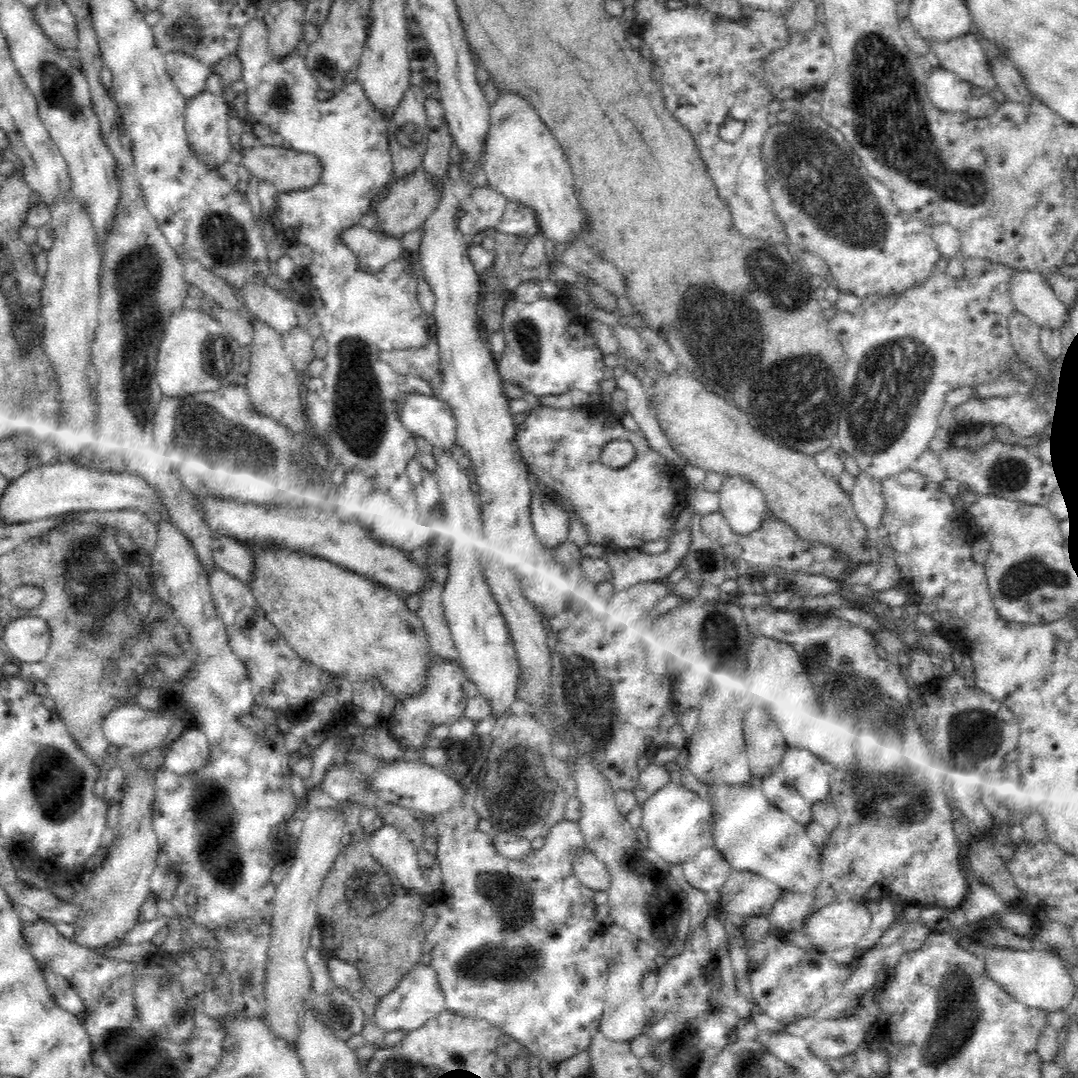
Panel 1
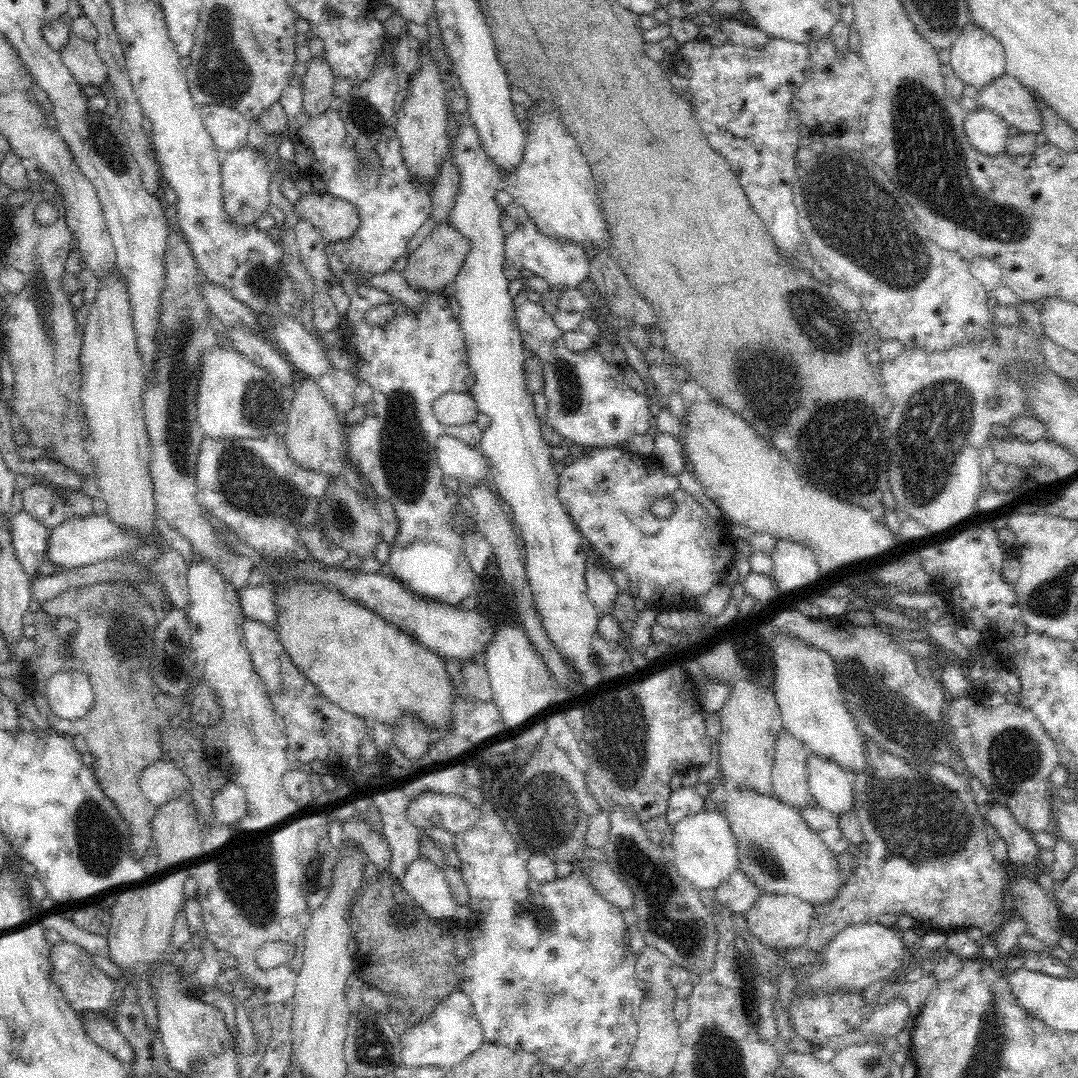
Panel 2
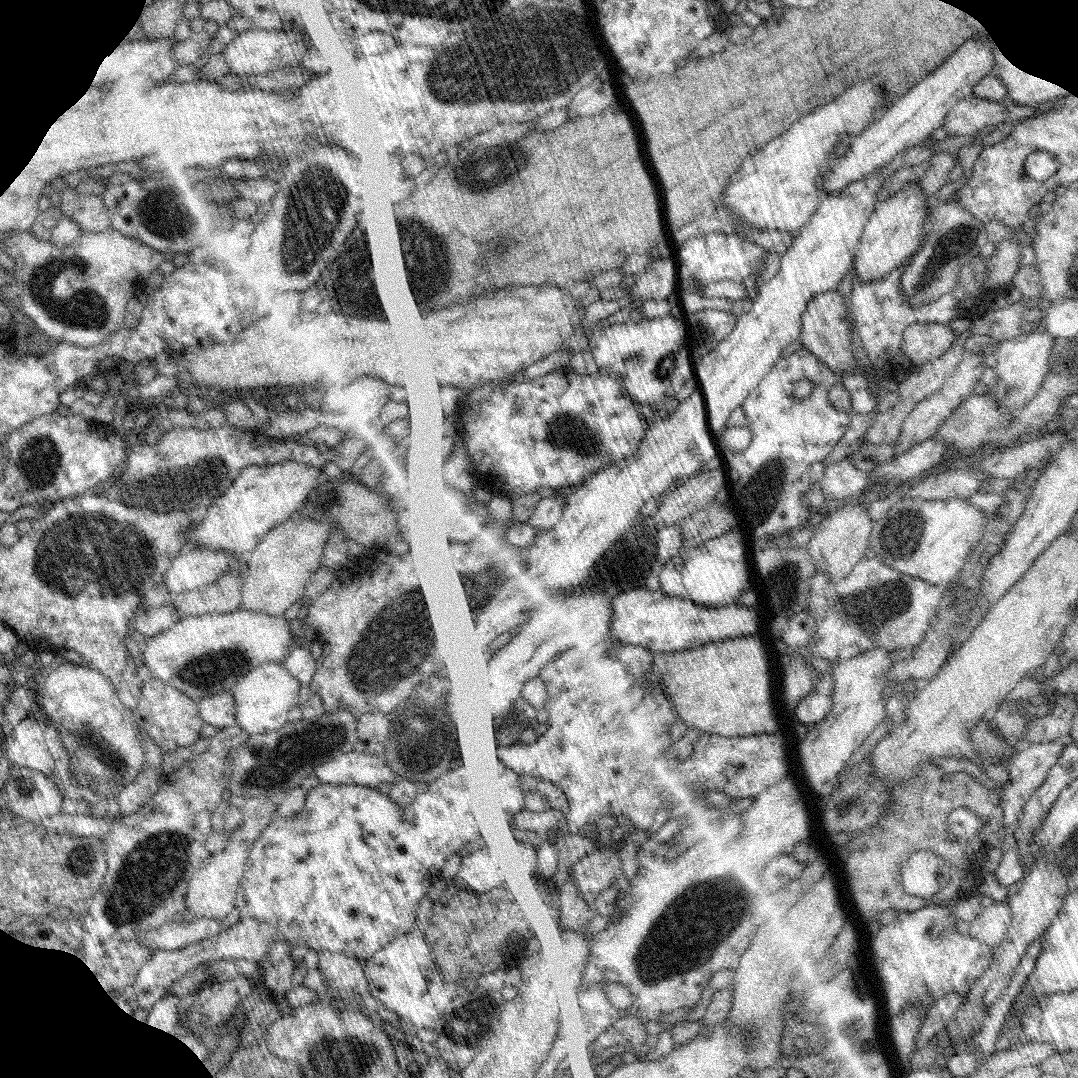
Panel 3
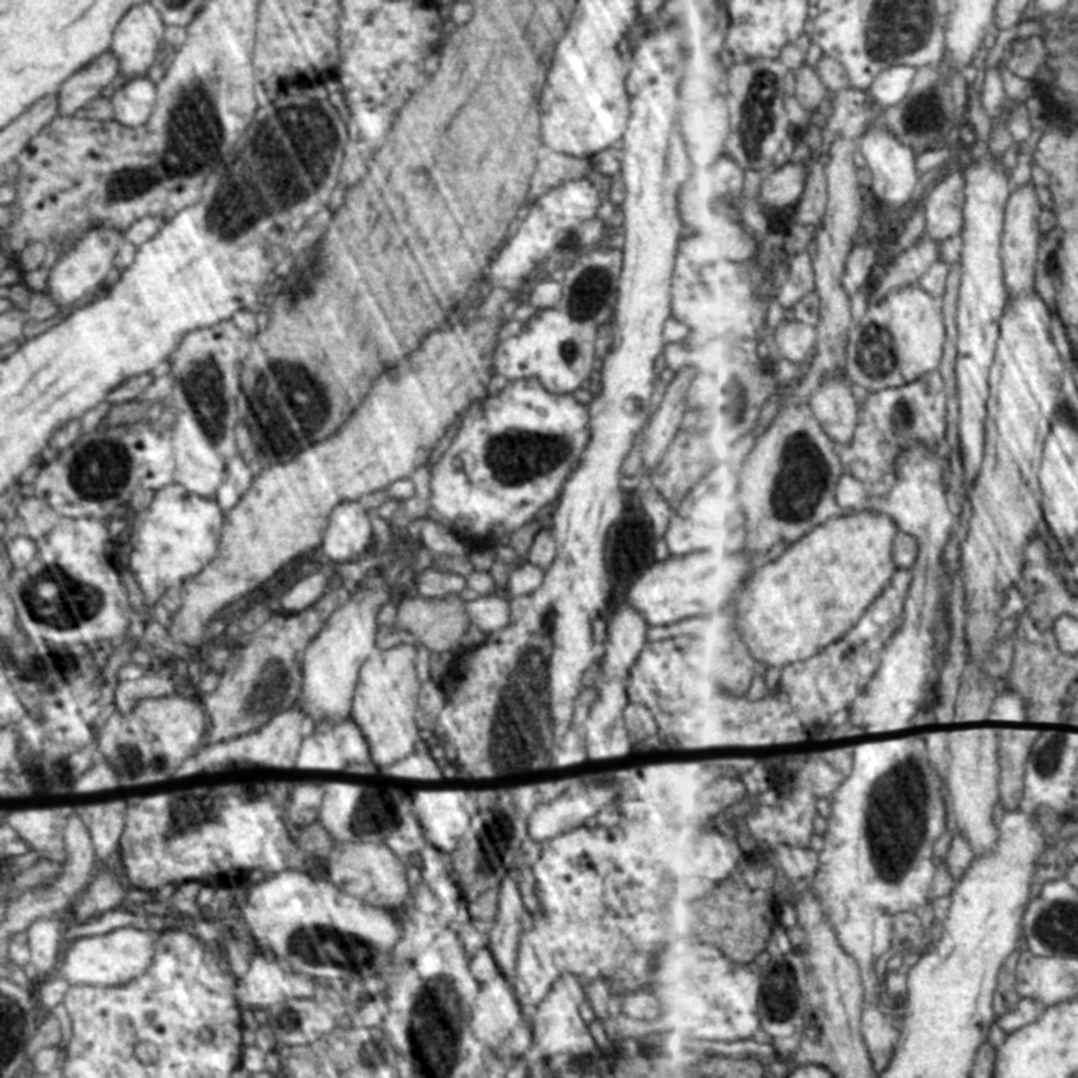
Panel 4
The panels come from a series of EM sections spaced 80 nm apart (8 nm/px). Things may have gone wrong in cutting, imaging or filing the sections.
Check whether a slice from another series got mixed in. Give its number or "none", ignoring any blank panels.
none

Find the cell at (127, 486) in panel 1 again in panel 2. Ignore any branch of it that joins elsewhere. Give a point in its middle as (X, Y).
(80, 541)

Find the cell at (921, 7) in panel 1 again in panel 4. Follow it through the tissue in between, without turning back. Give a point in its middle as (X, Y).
(134, 43)

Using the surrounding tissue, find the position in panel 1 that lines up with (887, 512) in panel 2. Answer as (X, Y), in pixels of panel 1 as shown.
(838, 458)

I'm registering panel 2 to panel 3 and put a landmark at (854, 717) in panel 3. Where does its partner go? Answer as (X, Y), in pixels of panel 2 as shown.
(209, 586)

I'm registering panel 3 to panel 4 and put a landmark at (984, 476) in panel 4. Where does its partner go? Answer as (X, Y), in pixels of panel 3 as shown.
(935, 690)

